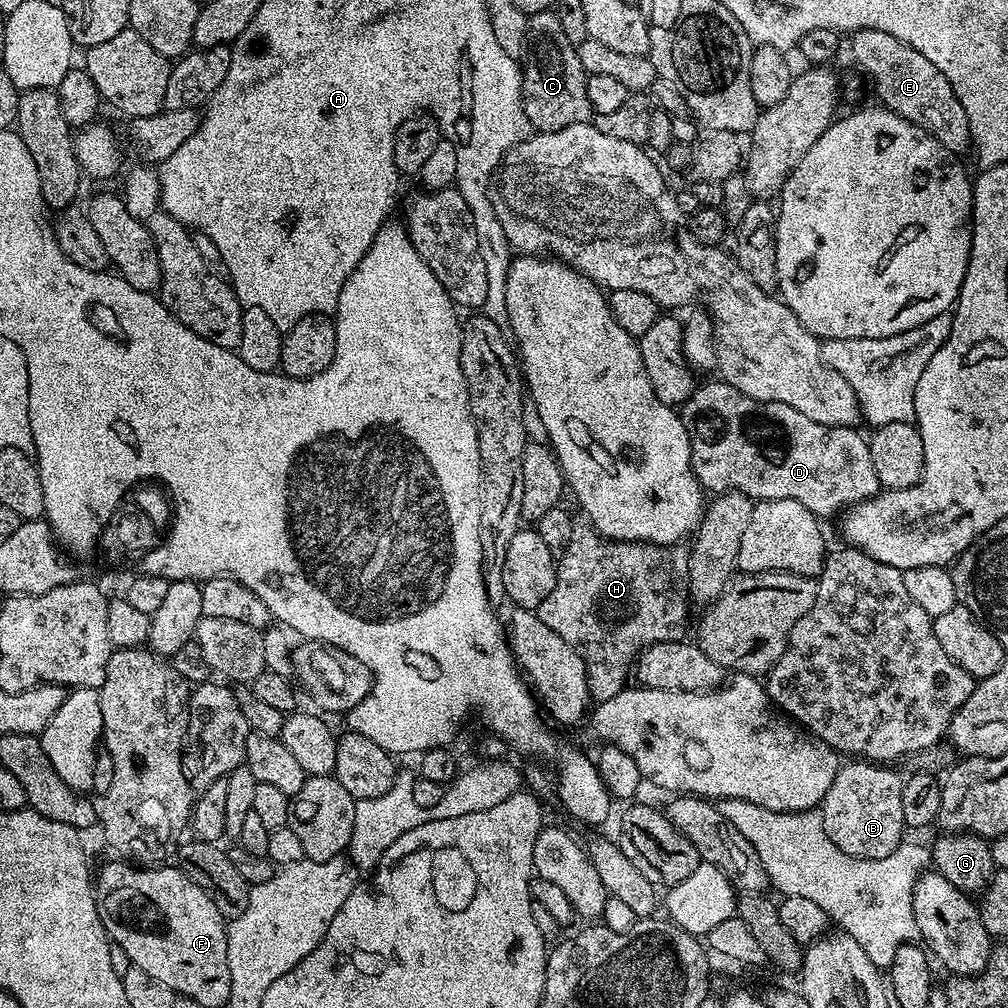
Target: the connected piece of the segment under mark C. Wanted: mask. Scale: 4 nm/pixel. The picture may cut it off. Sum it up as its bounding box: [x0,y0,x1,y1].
[522,11,593,132]

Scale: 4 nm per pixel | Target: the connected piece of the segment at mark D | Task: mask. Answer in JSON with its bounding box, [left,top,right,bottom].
[679,378,881,518]

